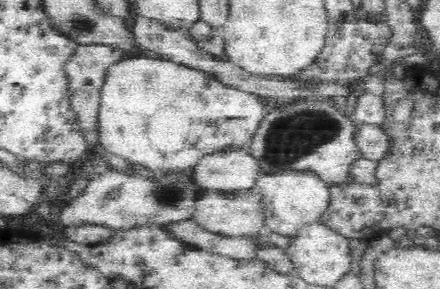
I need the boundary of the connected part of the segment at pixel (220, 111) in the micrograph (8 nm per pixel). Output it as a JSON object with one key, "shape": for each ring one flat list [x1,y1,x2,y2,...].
{"shape":[[129,56,107,69,100,94,97,133,101,153,121,156,146,172,174,173,193,168,203,157,231,147,250,144,259,121,266,115,259,97,223,87,211,75,161,59,159,56]]}

